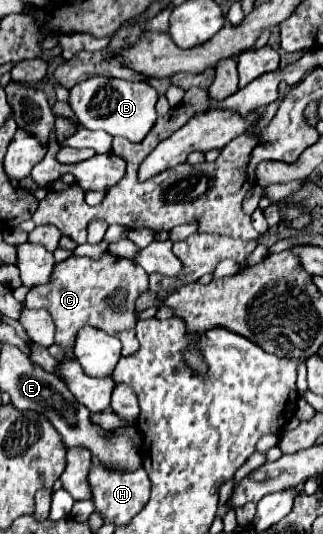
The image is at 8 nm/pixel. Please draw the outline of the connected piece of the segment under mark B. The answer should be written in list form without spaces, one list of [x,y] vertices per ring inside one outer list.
[[[92,77],[70,89],[70,107],[76,113],[80,125],[92,131],[102,129],[114,137],[122,135],[132,143],[144,141],[148,131],[154,127],[156,101],[158,101],[158,93],[146,81]]]

